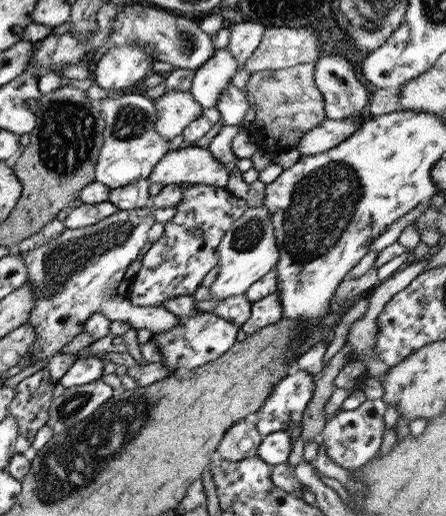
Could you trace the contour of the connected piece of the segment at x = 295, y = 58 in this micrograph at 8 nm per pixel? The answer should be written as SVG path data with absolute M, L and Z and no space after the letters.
M269 26L256 50L246 59L244 69L250 73L255 73L292 68L300 63L312 61L316 63L318 56L320 56L320 44L322 44L322 40L312 29Z

